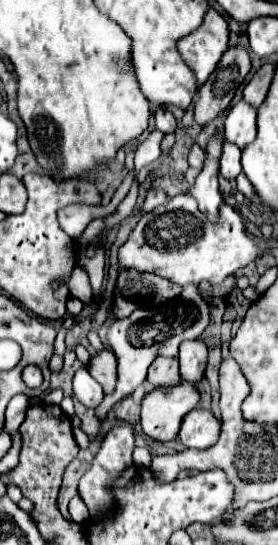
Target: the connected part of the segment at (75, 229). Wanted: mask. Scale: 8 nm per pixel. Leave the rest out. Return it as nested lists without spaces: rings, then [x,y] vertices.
[[[133,147],[133,149],[129,149],[127,159],[125,159],[125,167],[127,167],[128,174],[117,189],[109,204],[69,205],[69,207],[65,207],[65,209],[58,211],[59,224],[63,231],[65,231],[71,239],[77,239],[79,235],[82,235],[87,225],[93,221],[93,219],[112,214],[117,209],[121,201],[127,196],[133,183],[134,157],[135,147]]]

